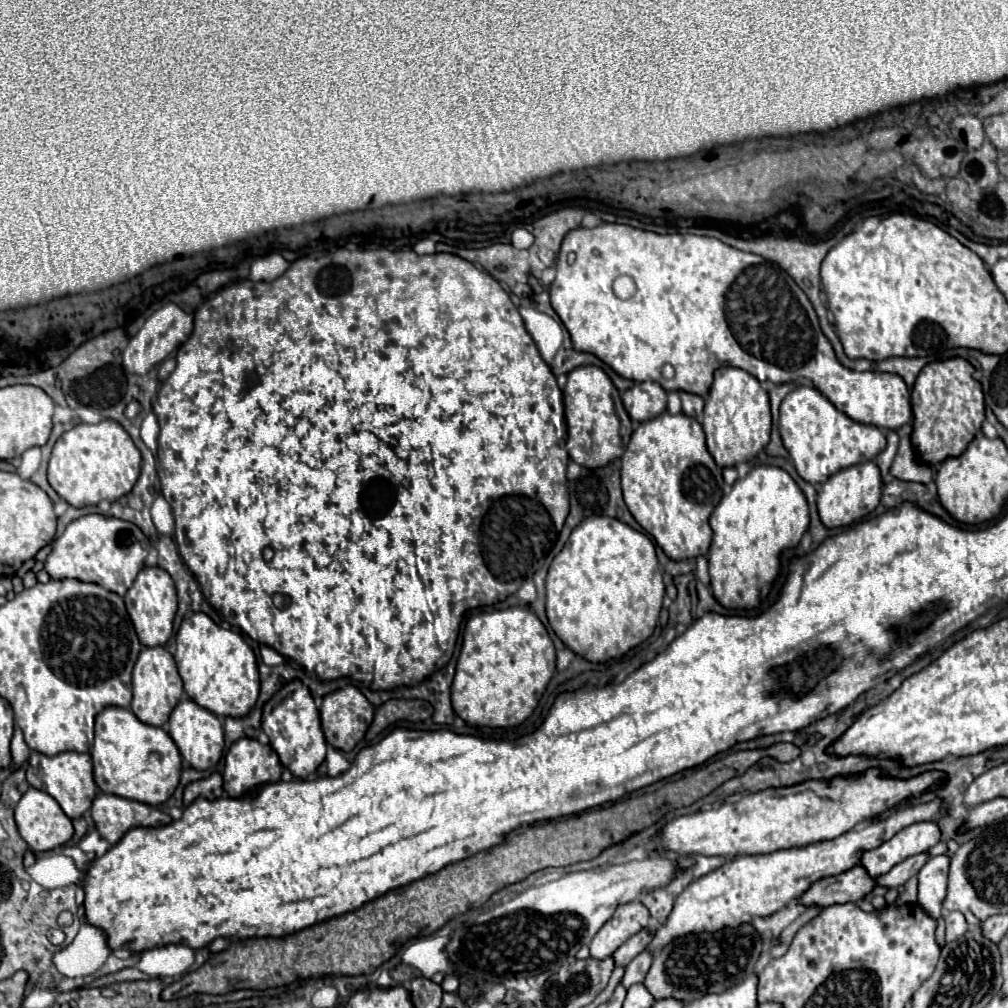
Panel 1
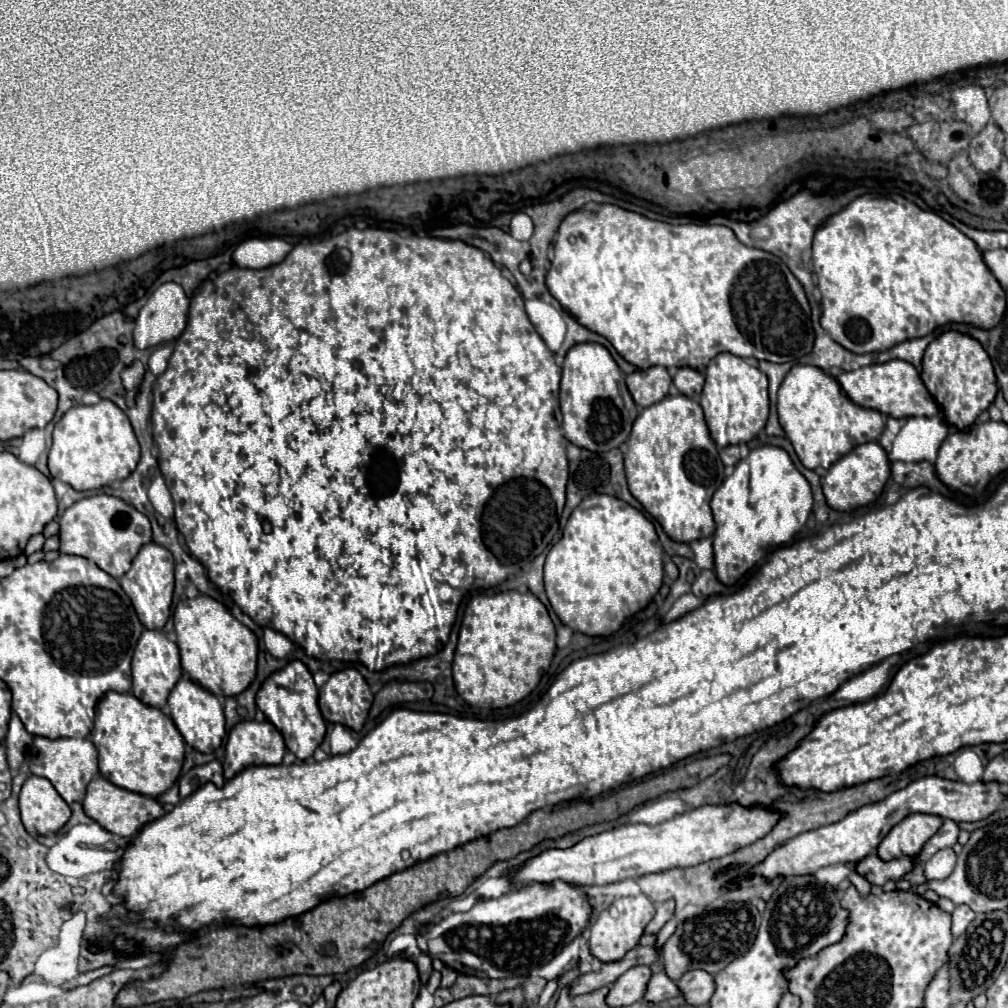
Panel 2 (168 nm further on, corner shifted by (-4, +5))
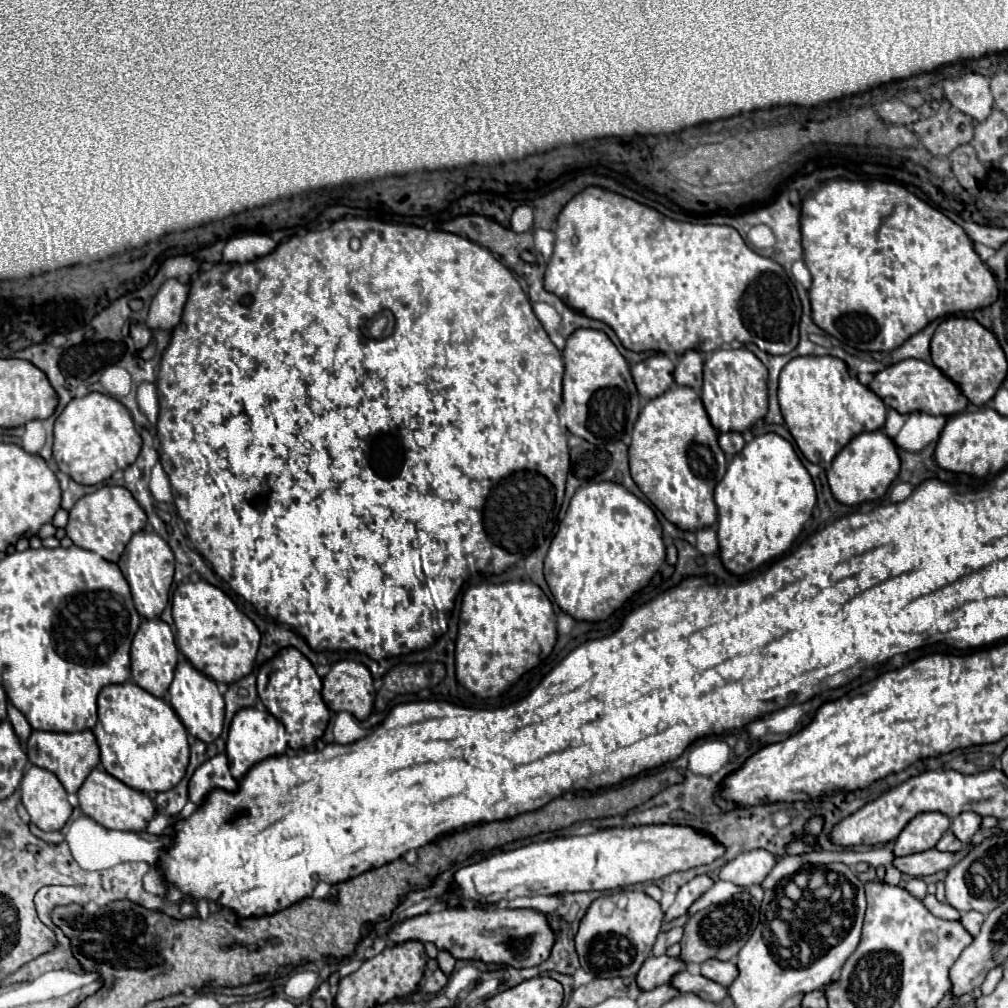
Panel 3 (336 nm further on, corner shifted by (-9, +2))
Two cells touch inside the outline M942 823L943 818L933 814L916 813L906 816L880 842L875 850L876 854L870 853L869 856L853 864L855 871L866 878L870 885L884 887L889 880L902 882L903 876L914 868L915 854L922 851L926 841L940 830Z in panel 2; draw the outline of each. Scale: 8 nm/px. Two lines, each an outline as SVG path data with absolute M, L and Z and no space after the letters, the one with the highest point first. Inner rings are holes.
M910 814L880 842L875 850L876 855L885 861L915 857L922 851L926 841L940 830L942 823L943 818L933 814Z
M870 853L859 862L853 864L855 871L866 878L870 885L884 887L886 882L894 880L902 882L905 874L914 868L915 857L901 857L896 860L880 860L875 853Z

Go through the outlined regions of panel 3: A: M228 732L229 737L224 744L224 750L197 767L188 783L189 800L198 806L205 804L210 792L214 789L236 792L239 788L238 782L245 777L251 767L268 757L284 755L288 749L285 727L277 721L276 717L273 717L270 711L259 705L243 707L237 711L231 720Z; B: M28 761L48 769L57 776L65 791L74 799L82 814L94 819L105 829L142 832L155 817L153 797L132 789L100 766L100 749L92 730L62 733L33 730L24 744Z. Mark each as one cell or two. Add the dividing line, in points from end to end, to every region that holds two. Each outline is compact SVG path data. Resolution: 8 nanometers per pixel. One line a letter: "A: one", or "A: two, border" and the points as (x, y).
A: two, border (224, 749), (230, 774), (238, 781)
B: two, border (99, 766), (95, 766), (86, 775), (74, 796)

